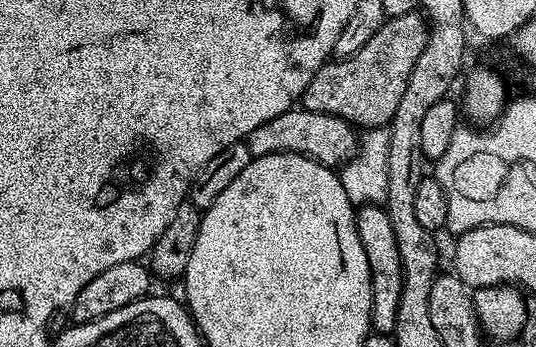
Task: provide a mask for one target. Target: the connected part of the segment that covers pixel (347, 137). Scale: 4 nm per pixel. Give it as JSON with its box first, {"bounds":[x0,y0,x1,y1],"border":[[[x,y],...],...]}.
{"bounds":[245,107,360,170],"border":[[[295,107],[284,111],[284,115],[276,115],[276,119],[268,119],[268,123],[260,123],[256,131],[252,131],[245,139],[251,158],[272,155],[273,153],[299,153],[337,170],[354,158],[360,148],[360,133],[349,121],[336,115],[324,115],[316,111],[308,111]]]}

